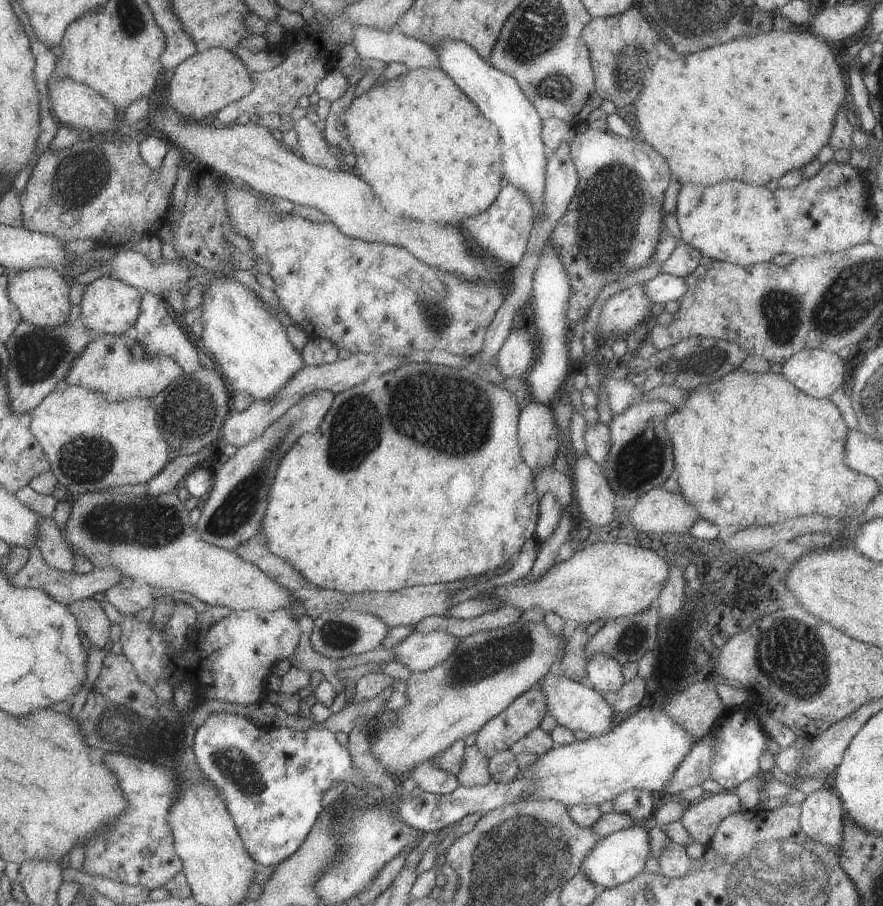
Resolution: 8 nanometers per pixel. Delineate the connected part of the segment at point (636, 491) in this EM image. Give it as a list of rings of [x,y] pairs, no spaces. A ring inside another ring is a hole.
[[[639,400],[621,413],[612,415],[609,423],[606,424],[610,430],[610,445],[602,466],[602,472],[614,494],[621,496],[621,498],[635,500],[637,496],[645,494],[652,488],[661,488],[663,482],[669,478],[669,475],[674,475],[672,448],[670,447],[670,438],[665,432],[664,425],[664,418],[671,414],[673,409],[673,405],[666,402]]]

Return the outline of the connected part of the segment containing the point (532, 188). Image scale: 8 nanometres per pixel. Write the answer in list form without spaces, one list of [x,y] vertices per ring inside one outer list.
[[[441,39],[430,46],[437,55],[439,68],[463,91],[463,94],[496,127],[503,140],[503,172],[505,178],[522,190],[529,198],[534,210],[534,220],[540,211],[544,193],[544,174],[548,152],[540,137],[541,119],[535,107],[523,94],[518,82],[503,71],[494,69],[466,42]]]

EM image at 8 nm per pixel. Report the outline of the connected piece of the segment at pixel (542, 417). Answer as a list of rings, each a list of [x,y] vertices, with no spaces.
[[[528,400],[518,414],[517,438],[523,462],[536,476],[543,467],[553,465],[559,437],[552,413],[543,403]]]

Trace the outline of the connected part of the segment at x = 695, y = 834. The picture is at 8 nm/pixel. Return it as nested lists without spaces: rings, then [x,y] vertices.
[[[734,792],[715,793],[687,804],[680,822],[693,841],[705,846],[722,818],[741,811],[741,805]]]

